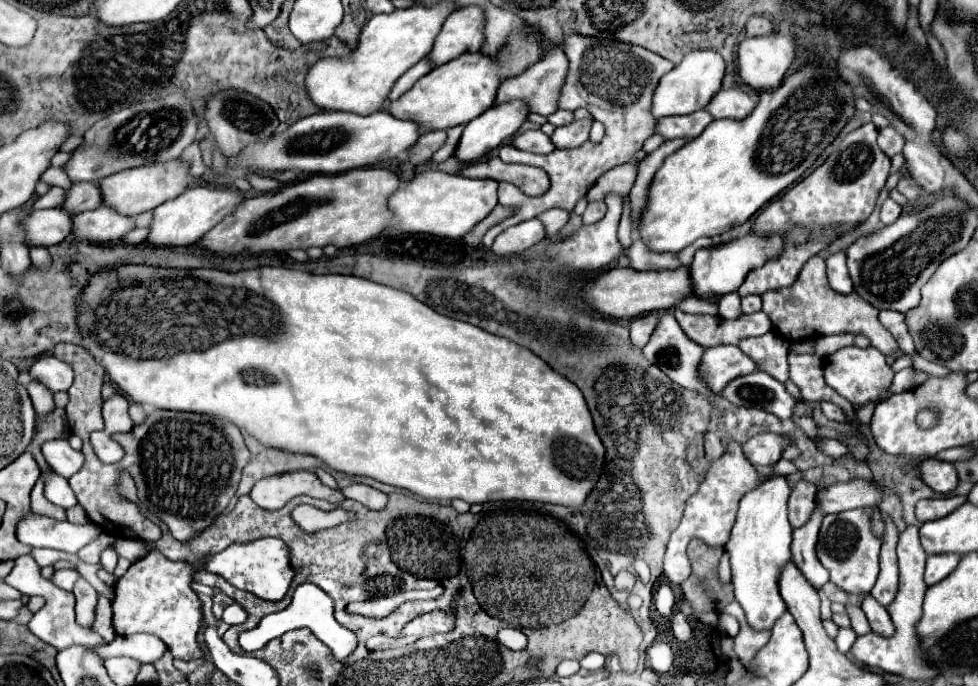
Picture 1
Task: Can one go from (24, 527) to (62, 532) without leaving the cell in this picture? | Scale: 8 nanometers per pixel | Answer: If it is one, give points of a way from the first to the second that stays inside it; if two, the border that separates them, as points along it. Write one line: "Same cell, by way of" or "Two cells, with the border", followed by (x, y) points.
Same cell, by way of (43, 539)

